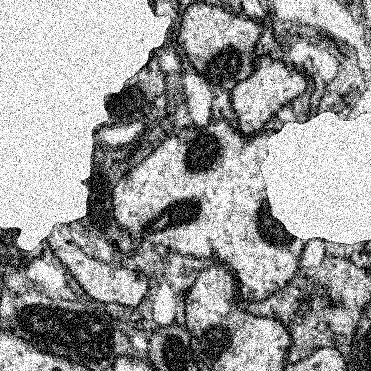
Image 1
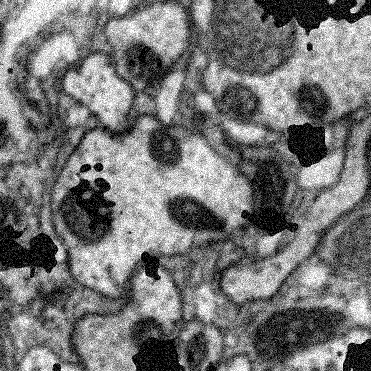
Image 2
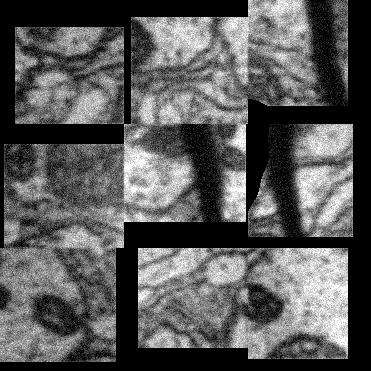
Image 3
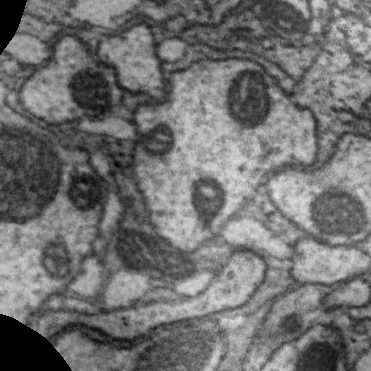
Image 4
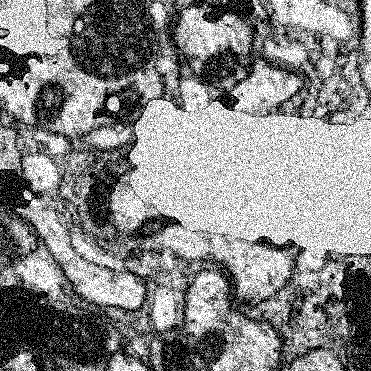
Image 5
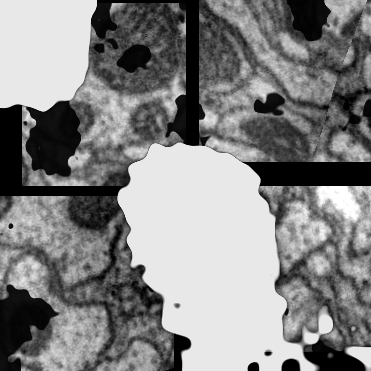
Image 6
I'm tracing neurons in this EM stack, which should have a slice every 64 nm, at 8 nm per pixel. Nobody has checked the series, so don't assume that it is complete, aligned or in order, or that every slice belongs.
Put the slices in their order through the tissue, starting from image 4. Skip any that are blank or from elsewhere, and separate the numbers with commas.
4, 6, 2, 1, 5, 3

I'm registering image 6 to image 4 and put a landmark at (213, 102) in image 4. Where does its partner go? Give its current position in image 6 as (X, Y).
(293, 324)

